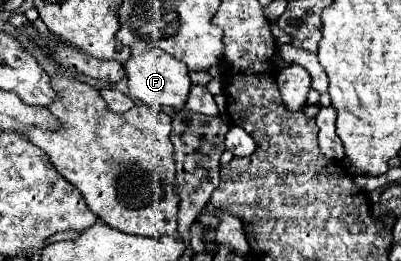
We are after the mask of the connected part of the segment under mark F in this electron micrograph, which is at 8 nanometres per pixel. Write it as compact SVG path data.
M149 50L141 56L131 56L125 64L125 72L129 78L129 96L131 98L137 98L155 108L171 106L175 110L181 110L183 104L187 102L189 88L191 88L187 66L183 66L183 62L171 58L169 54L163 54L161 50Z

